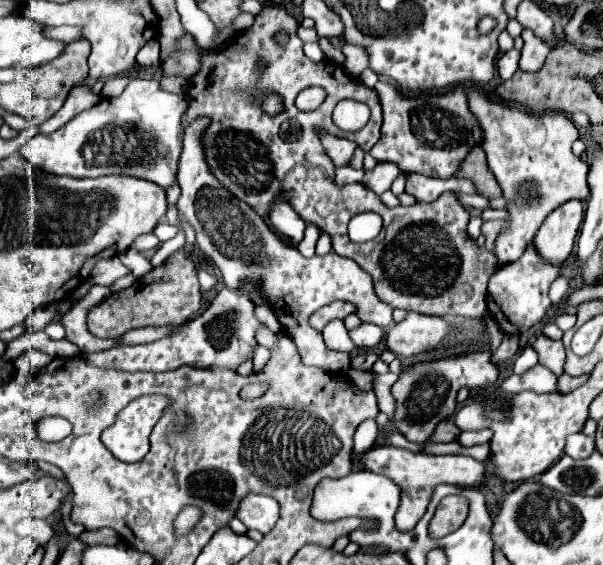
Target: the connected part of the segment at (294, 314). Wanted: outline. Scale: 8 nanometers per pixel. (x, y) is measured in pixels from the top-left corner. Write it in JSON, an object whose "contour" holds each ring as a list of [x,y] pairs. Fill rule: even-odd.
{"contour":[[[203,114],[195,116],[187,124],[183,136],[183,154],[179,160],[181,198],[177,206],[195,228],[199,250],[213,258],[227,288],[237,290],[245,280],[253,280],[259,286],[283,330],[295,342],[305,364],[333,370],[335,374],[347,374],[351,368],[351,358],[339,356],[325,346],[321,332],[309,324],[311,314],[335,300],[345,300],[359,306],[357,316],[363,322],[385,328],[393,322],[393,308],[379,302],[373,288],[373,278],[353,260],[343,258],[333,250],[327,256],[305,258],[295,244],[279,238],[279,234],[265,224],[265,218],[259,216],[247,202],[225,190],[211,174],[205,158],[203,134],[207,132],[207,126],[211,126],[211,118]]]}

